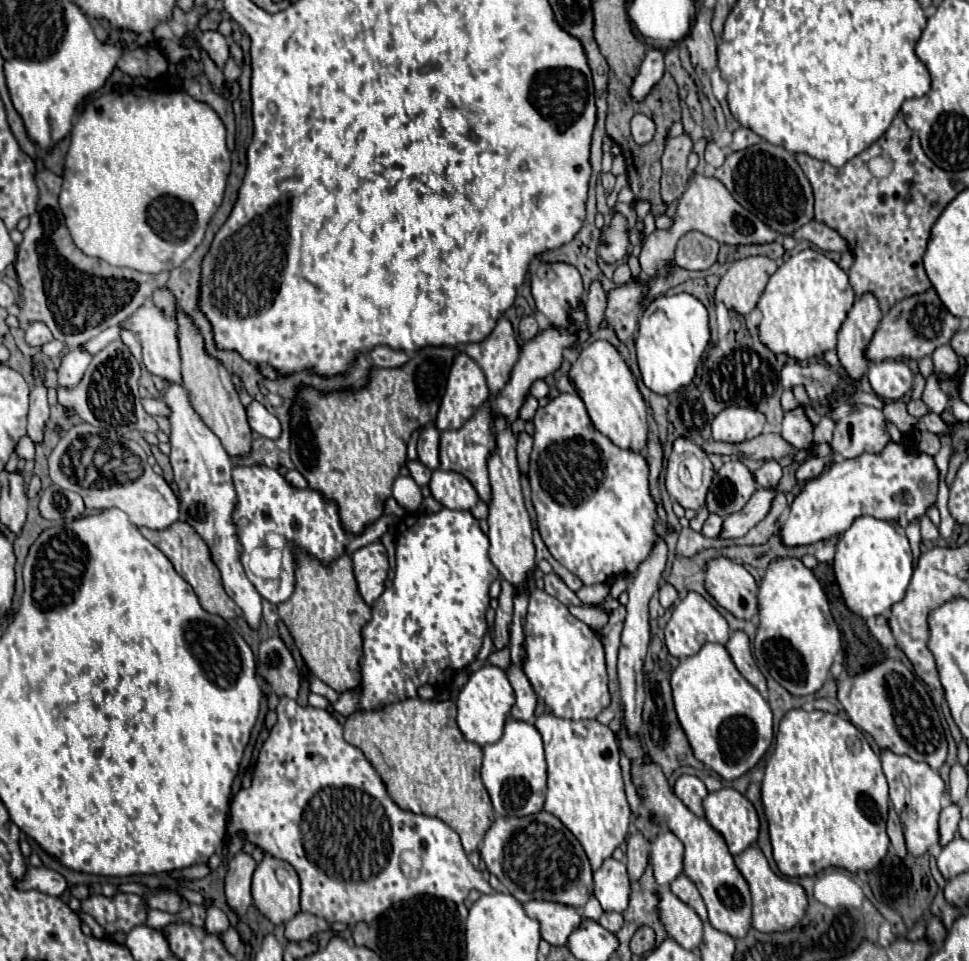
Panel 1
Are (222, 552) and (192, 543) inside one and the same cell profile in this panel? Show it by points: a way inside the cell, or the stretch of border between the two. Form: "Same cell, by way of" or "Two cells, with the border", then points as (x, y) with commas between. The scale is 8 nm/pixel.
Two cells, with the border (181, 519), (191, 524), (197, 531), (197, 534), (207, 543), (213, 560), (220, 570), (225, 592), (241, 608), (242, 616)

